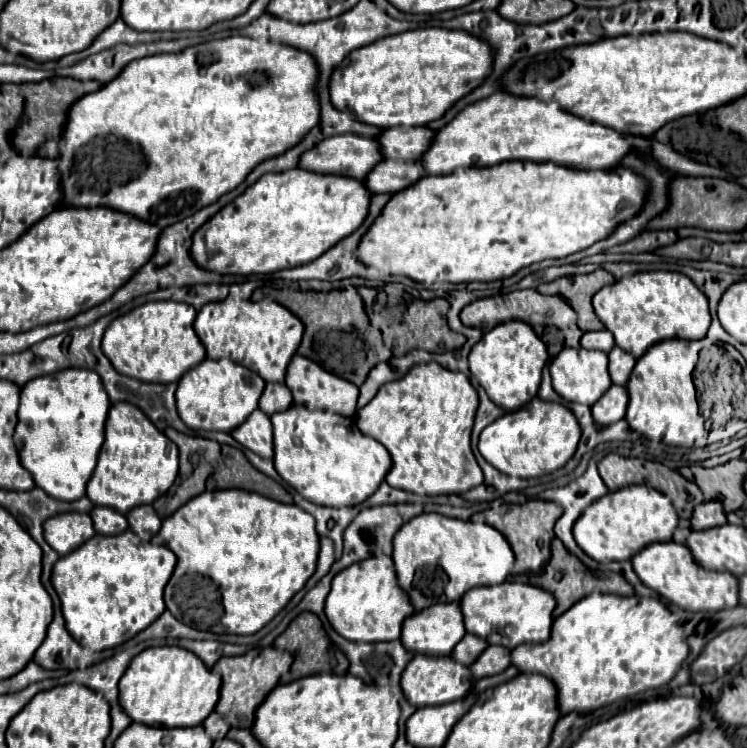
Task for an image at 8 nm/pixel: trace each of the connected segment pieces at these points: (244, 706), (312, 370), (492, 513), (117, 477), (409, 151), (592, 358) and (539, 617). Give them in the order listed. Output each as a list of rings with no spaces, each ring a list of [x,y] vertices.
[[[263,647],[263,649],[251,649],[245,655],[239,657],[221,657],[213,671],[223,677],[221,687],[221,699],[217,703],[217,713],[225,715],[231,727],[251,727],[253,715],[257,707],[265,701],[267,693],[277,687],[279,677],[289,671],[293,663],[293,655],[289,651],[279,651],[275,647]]]
[[[299,353],[289,363],[289,369],[285,375],[285,385],[291,389],[293,401],[299,405],[305,405],[311,409],[329,409],[329,411],[341,413],[345,417],[353,417],[357,411],[359,389],[351,381],[345,381],[345,379],[325,371],[321,365],[317,365],[315,361],[311,361]]]
[[[533,499],[521,505],[503,505],[501,509],[489,509],[485,511],[485,519],[489,525],[499,529],[505,539],[509,541],[513,553],[515,553],[515,569],[521,571],[539,571],[547,559],[549,559],[549,547],[551,539],[555,537],[553,525],[561,517],[561,505],[551,501]]]
[[[113,403],[105,425],[105,443],[97,467],[87,483],[87,497],[95,505],[129,513],[137,505],[153,503],[175,481],[179,471],[179,449],[169,441],[133,403]]]
[[[389,127],[377,139],[385,159],[409,161],[429,149],[429,137],[433,137],[433,133],[429,127]]]
[[[563,349],[549,367],[553,389],[565,399],[573,403],[585,403],[593,405],[609,387],[611,377],[607,371],[607,353],[603,351],[587,351],[587,349]]]
[[[501,583],[493,587],[475,587],[461,599],[467,633],[485,639],[491,645],[503,645],[515,649],[521,643],[541,643],[551,633],[551,613],[555,609],[555,597],[539,587],[523,583]]]

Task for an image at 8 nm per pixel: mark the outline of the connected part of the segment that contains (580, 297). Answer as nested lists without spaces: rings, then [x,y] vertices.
[[[597,269],[589,275],[555,279],[553,283],[539,285],[537,291],[539,293],[549,293],[551,291],[553,295],[561,295],[573,307],[573,311],[577,313],[577,325],[583,331],[599,331],[605,325],[597,319],[597,315],[593,311],[593,305],[591,305],[591,299],[601,287],[605,287],[613,281],[615,279],[613,279],[611,273],[607,273],[605,269]]]

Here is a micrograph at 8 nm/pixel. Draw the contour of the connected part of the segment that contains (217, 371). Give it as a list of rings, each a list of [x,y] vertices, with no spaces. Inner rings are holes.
[[[205,359],[201,365],[193,367],[179,379],[179,387],[175,391],[177,409],[183,423],[191,429],[229,433],[237,429],[237,425],[241,425],[249,417],[249,413],[257,409],[263,387],[265,381],[257,373],[245,369],[243,365],[237,365],[235,361]]]

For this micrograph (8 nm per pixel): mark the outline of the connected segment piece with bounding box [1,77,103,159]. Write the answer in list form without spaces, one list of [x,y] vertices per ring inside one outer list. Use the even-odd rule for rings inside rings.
[[[49,77],[41,83],[7,83],[3,85],[3,92],[21,95],[25,99],[23,112],[25,115],[19,121],[19,127],[15,129],[13,143],[19,149],[19,153],[25,155],[39,155],[39,157],[51,157],[57,159],[61,153],[61,141],[63,141],[63,127],[67,123],[69,107],[81,99],[87,93],[97,91],[103,87],[99,81],[79,81],[73,77]],[[43,101],[43,107],[41,107]]]

